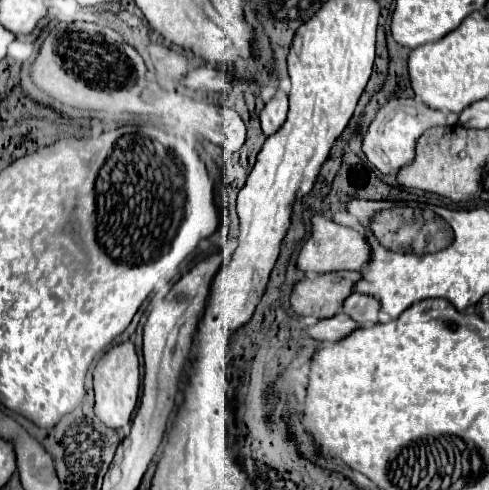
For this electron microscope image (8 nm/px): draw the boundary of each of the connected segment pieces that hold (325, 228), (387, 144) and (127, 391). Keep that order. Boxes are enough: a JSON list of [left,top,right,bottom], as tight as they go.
[[296,215,370,275],[362,99,458,175],[94,341,140,429]]

